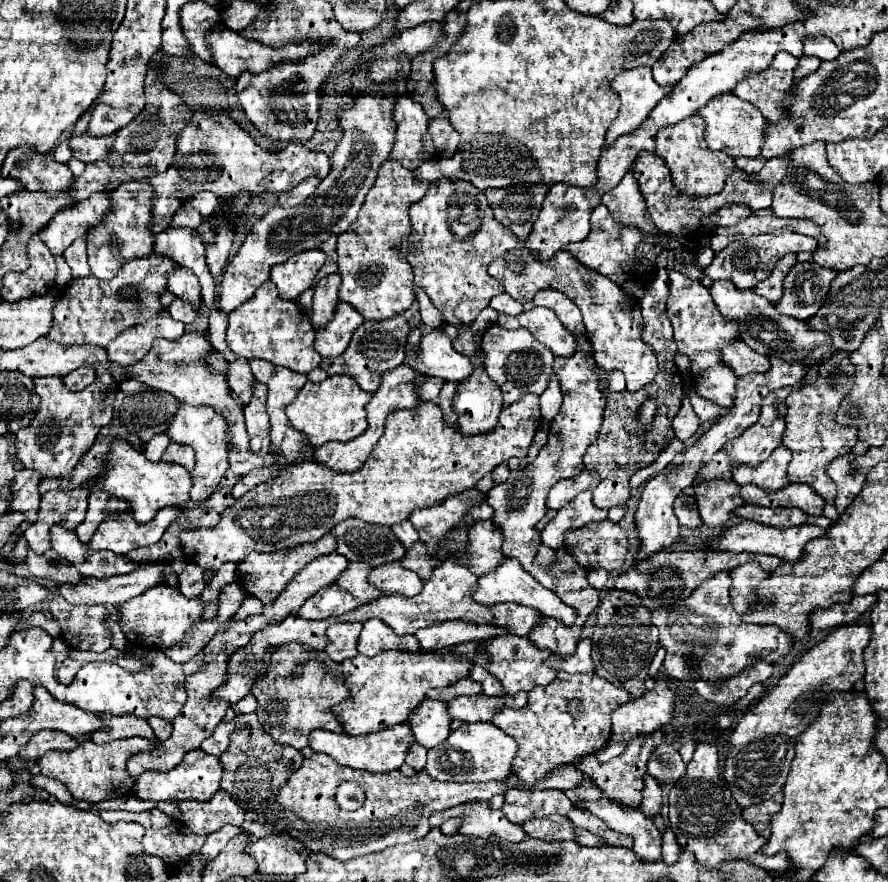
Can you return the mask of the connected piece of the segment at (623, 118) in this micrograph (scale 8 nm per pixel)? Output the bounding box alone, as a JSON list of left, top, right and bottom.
[606,65,674,147]

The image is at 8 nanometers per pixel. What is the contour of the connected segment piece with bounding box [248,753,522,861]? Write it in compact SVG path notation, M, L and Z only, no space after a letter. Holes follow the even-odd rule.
M316 753L304 759L302 767L286 781L282 791L278 791L276 805L268 813L248 813L254 821L272 821L278 831L290 831L294 837L302 839L308 851L320 851L332 855L340 861L354 857L364 857L378 853L390 845L410 843L426 835L426 819L432 811L442 811L468 801L486 801L494 795L504 795L506 789L520 787L514 775L510 783L438 783L430 779L424 771L404 777L400 771L388 773L368 773L352 767L342 767L334 763L328 755ZM344 781L356 781L366 791L366 801L358 811L342 811L334 799L336 789Z

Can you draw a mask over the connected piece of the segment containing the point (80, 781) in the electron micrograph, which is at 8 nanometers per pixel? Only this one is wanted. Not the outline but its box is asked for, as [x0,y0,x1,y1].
[38,737,156,803]

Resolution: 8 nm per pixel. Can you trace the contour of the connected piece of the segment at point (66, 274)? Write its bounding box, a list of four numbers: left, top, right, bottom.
[56,255,72,287]

